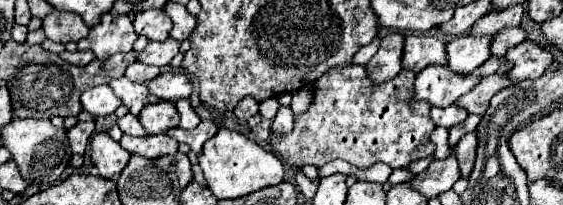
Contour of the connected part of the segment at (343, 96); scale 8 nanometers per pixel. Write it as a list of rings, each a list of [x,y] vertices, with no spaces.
[[[351,63],[345,67],[329,69],[321,79],[315,81],[313,103],[309,105],[303,117],[295,117],[293,131],[287,135],[271,135],[269,143],[273,151],[281,155],[281,159],[285,159],[291,167],[299,167],[299,169],[305,165],[315,165],[317,169],[321,169],[333,159],[343,159],[359,169],[365,169],[377,161],[383,161],[395,169],[395,167],[405,167],[411,161],[429,157],[435,151],[435,145],[429,139],[435,125],[431,125],[429,105],[415,105],[415,109],[407,105],[407,101],[411,101],[413,81],[415,81],[415,73],[405,71],[405,69],[397,77],[383,81],[383,83],[375,83],[367,75],[365,65]]]

